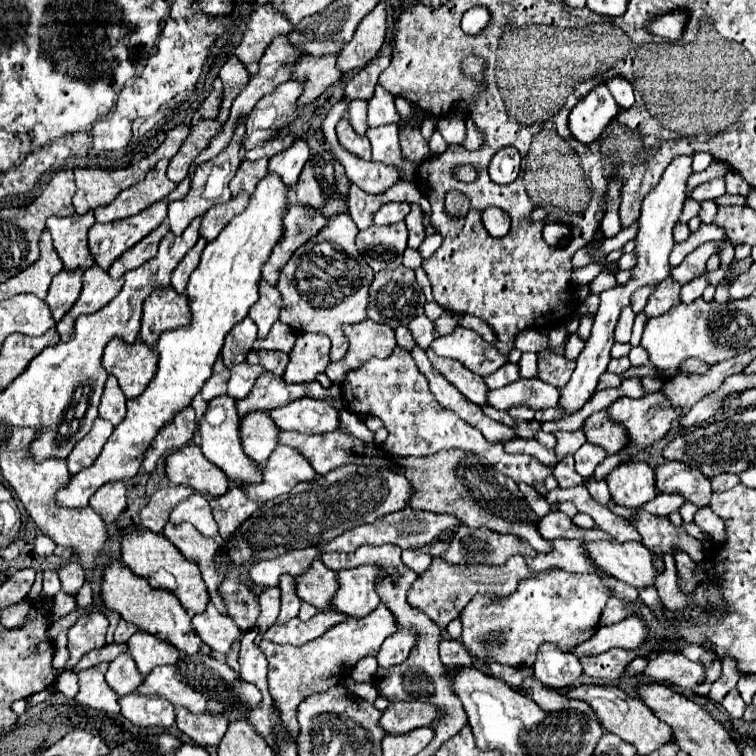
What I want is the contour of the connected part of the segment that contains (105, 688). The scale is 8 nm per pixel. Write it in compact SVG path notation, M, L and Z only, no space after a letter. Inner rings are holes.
M102 662L102 664L86 668L86 670L82 670L78 674L80 690L76 694L76 700L80 704L84 704L84 706L116 714L116 712L120 712L118 696L116 696L116 692L104 680L106 668L108 668L108 664Z

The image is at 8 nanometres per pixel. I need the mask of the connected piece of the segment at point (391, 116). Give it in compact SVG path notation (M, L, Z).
M376 84L374 96L368 100L368 126L382 126L398 120L400 116L394 108L394 96Z

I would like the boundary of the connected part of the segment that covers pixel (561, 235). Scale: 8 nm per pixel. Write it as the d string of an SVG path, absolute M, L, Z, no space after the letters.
M544 224L544 240L550 246L556 246L558 242L562 242L566 236L570 234L568 226L562 224Z

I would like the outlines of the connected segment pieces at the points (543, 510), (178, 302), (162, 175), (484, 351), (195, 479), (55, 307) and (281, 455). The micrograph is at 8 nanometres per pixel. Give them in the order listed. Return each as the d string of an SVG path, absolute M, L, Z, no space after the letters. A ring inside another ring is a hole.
M520 484L520 492L524 494L524 498L526 498L526 502L530 504L530 508L542 518L542 516L546 516L550 510L548 510L548 500L542 496L542 494L538 494L532 486L528 486L528 484Z
M170 288L162 292L154 292L144 302L140 340L146 346L154 348L162 332L188 326L188 322L190 322L190 310L186 296L176 294Z
M160 160L142 182L130 186L128 190L122 190L114 202L110 202L104 208L96 208L94 216L96 222L114 222L128 216L134 216L148 208L152 202L162 200L168 192L176 188L176 184L166 176L168 160Z
M456 326L450 334L436 338L432 342L432 348L444 358L462 362L468 370L476 372L482 378L506 364L504 354L494 350L494 344L486 342L474 330L462 326Z
M188 444L166 458L166 474L172 484L190 486L200 494L220 498L228 490L226 474L208 462L196 444Z
M62 270L60 274L54 276L46 296L46 304L50 306L52 318L56 322L60 322L62 316L76 302L80 290L82 290L82 270Z
M278 446L264 464L262 474L264 480L260 484L248 484L248 486L242 484L248 498L256 502L266 502L280 494L286 494L298 482L308 482L316 476L312 464L304 460L304 456L298 450L292 450L290 446Z

